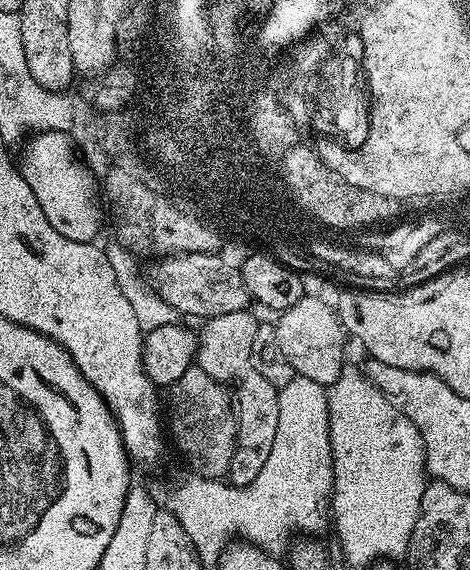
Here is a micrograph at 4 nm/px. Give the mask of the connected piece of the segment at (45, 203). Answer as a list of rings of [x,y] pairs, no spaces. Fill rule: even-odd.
[[[53,131],[53,139],[43,139],[43,132],[34,134],[24,146],[21,170],[26,183],[33,189],[38,204],[45,217],[49,217],[49,225],[61,233],[61,237],[69,237],[69,241],[90,243],[98,240],[99,230],[105,225],[105,211],[101,185],[96,175],[86,177],[87,171],[75,155],[77,149],[72,136],[65,131]]]

